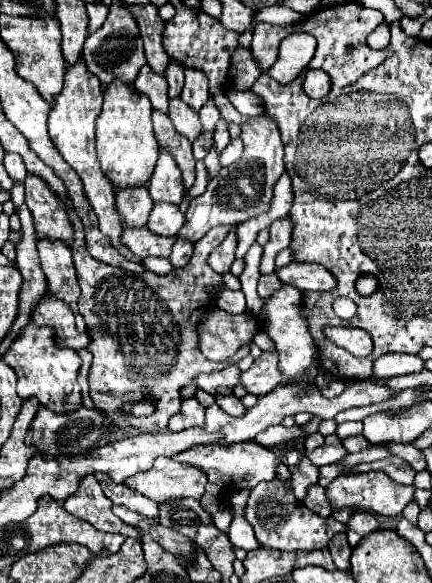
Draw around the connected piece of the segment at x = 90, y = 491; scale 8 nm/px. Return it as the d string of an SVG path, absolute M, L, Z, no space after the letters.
M87 476L83 478L83 484L79 486L79 490L69 496L67 500L63 500L63 508L69 514L75 514L77 518L87 520L89 524L93 524L97 530L101 532L115 532L115 534L123 534L123 536L131 536L141 540L139 530L123 524L111 510L111 500L103 494L101 484L95 476Z

